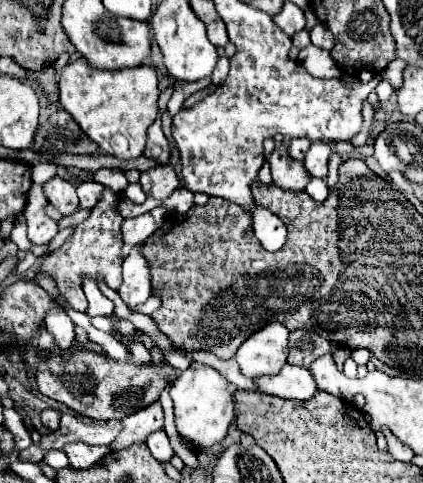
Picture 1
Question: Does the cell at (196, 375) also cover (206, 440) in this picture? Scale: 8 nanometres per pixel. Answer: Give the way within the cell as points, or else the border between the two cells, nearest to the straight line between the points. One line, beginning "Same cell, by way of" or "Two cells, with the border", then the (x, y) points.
Same cell, by way of (203, 408)

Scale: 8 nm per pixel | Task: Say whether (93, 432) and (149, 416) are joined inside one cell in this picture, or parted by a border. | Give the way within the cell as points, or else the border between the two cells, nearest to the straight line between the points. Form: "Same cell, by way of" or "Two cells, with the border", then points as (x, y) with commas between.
Two cells, with the border (109, 446), (110, 443), (112, 443), (112, 441), (114, 441), (114, 439), (116, 439), (116, 437), (121, 433), (122, 424), (120, 421)

